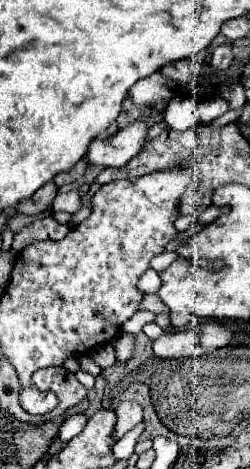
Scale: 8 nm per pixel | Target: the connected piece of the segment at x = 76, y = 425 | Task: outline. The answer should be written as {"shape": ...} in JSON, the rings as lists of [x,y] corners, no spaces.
{"shape":[[[77,413],[77,415],[69,417],[69,419],[65,419],[61,429],[59,429],[59,441],[63,441],[63,443],[71,441],[75,435],[79,435],[83,431],[85,423],[87,423],[87,417],[83,413]]]}

